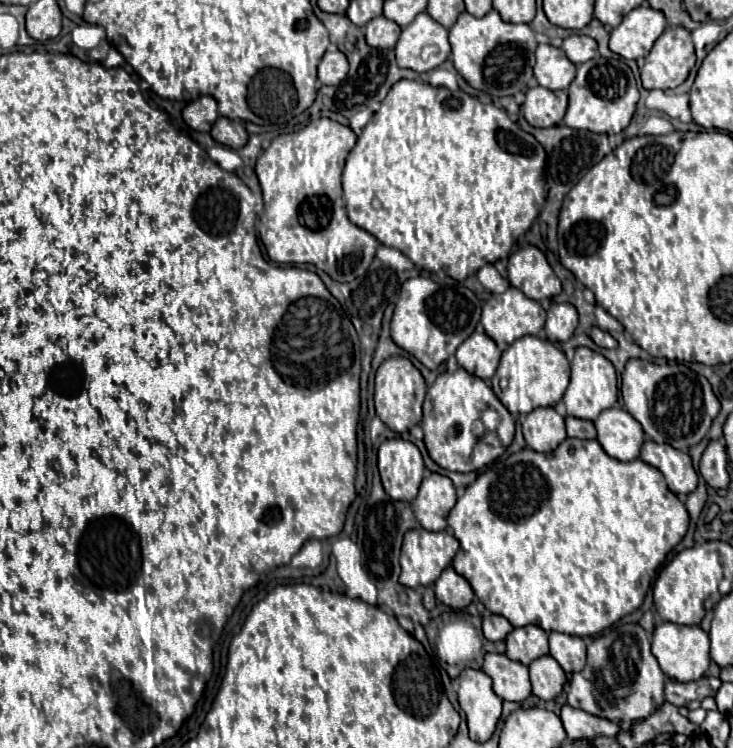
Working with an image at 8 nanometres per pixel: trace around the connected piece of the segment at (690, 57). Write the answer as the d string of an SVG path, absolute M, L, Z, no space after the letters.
M682 27L666 29L640 69L644 89L674 89L682 85L696 63L690 33Z

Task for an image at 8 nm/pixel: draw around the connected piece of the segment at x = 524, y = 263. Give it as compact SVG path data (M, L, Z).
M532 245L510 255L508 281L534 301L554 299L562 293L560 279L554 275L544 253Z

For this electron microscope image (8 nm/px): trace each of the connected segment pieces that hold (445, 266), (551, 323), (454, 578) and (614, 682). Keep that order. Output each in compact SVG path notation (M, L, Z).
M402 79L388 91L384 103L380 105L378 113L374 113L372 121L364 127L362 135L358 137L354 149L346 159L346 167L342 173L342 187L344 187L344 203L348 211L348 219L358 225L360 229L374 235L382 245L402 251L418 269L426 271L444 271L456 281L464 281L468 275L474 275L486 263L494 263L510 255L512 245L520 235L524 235L534 219L538 217L540 209L546 201L546 161L547 155L544 147L528 133L524 133L504 109L498 109L492 103L480 103L464 91L450 91L444 87L432 87L422 81Z
M570 303L552 305L548 309L548 319L544 325L546 339L550 339L552 343L564 343L572 337L576 325L578 325L578 313L574 305Z
M446 567L440 579L434 583L436 599L452 609L466 609L474 601L474 591L470 583L458 575L452 567Z
M618 623L604 631L588 647L588 661L580 673L572 675L568 705L598 715L612 723L630 725L656 713L664 699L664 673L650 653L650 637L638 623Z

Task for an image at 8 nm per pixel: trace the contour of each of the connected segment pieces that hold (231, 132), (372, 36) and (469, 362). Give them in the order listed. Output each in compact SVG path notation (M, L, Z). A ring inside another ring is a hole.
M218 117L216 123L212 125L210 135L214 141L230 147L230 149L240 149L248 141L248 133L240 121L232 121L226 117Z
M376 17L364 27L366 43L374 49L394 49L400 37L400 31L402 29L386 17Z
M482 331L472 333L456 351L458 365L470 375L490 379L500 363L500 349Z

